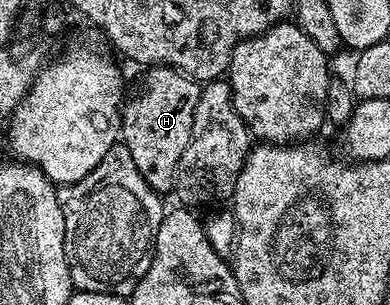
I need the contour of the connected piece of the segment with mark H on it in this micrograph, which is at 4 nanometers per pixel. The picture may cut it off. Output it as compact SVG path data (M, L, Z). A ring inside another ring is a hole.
M153 66L137 84L137 89L128 93L121 106L120 143L131 150L139 174L158 194L173 192L177 177L177 163L187 150L191 138L191 122L195 118L195 102L199 102L202 85L184 74L178 68Z

